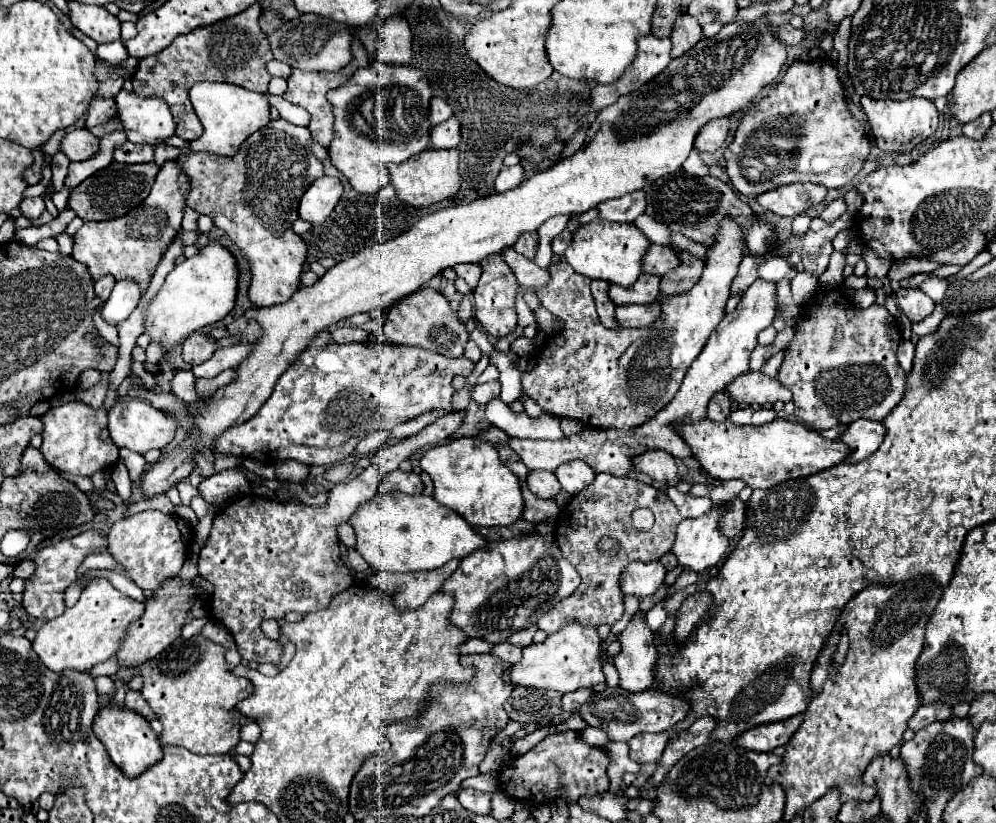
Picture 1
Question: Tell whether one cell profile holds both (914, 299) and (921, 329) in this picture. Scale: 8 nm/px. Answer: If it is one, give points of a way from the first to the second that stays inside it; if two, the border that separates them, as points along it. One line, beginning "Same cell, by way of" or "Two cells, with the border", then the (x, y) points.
Two cells, with the border (912, 323), (920, 323), (921, 321), (924, 321), (928, 316), (931, 316), (931, 313), (933, 313), (933, 311), (935, 310), (936, 304)

